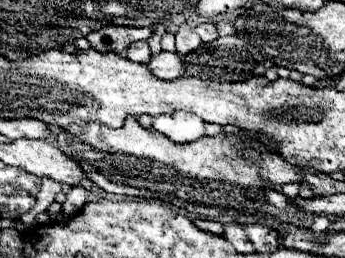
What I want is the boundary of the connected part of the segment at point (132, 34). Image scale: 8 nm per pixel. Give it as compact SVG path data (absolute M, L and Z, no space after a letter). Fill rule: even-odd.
M106 26L96 32L90 32L86 38L90 40L92 48L100 52L118 52L124 54L124 50L136 42L144 40L152 34L152 28L128 28L128 26Z

